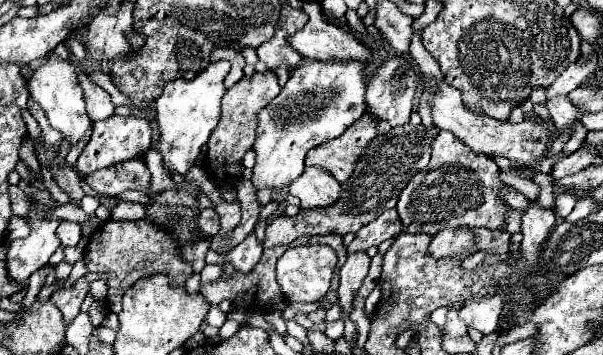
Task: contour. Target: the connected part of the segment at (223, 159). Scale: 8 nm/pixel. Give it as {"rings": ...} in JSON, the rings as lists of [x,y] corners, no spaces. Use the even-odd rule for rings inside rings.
{"rings":[[[253,73],[251,77],[243,77],[239,83],[235,83],[231,89],[227,89],[223,97],[223,117],[217,125],[217,129],[209,137],[209,153],[205,157],[205,163],[209,163],[209,177],[215,179],[215,183],[221,189],[233,189],[239,177],[243,175],[243,155],[253,147],[255,143],[255,129],[257,129],[257,113],[267,107],[277,95],[281,87],[277,83],[277,75],[267,73]]]}

